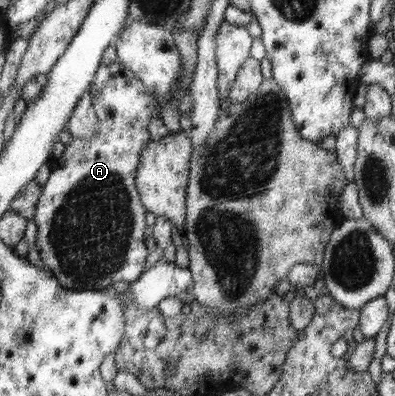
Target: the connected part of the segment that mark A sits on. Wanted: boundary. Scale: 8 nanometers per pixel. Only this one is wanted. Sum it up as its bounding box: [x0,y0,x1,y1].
[34,61,160,291]

